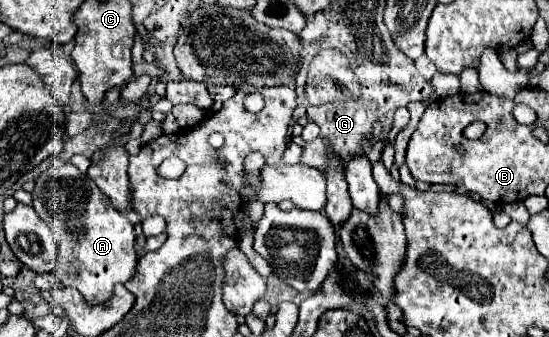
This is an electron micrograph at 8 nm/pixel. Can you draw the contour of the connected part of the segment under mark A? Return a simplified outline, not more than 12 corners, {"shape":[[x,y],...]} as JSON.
{"shape":[[73,164],[43,172],[35,212],[53,274],[103,304],[137,274],[135,234]]}

